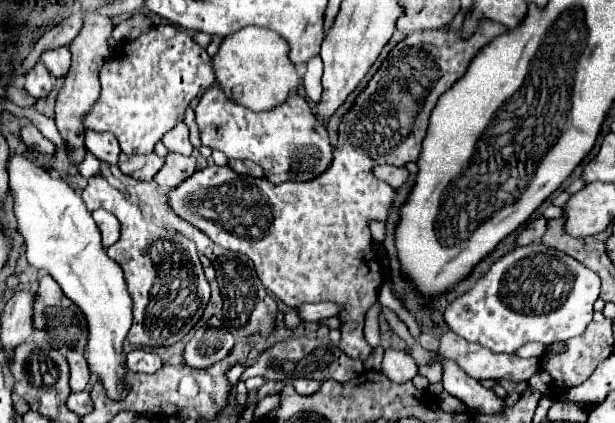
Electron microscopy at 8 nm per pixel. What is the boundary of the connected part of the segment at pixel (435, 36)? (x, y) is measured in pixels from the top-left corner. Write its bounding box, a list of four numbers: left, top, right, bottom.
[167,19,505,361]

